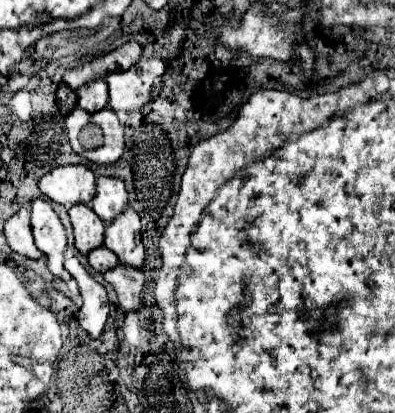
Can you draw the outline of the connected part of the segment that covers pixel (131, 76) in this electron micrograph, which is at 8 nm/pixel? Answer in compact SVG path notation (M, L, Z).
M157 57L139 59L127 73L111 73L109 85L109 107L115 113L131 113L143 109L151 101L153 81L165 73L165 63Z

